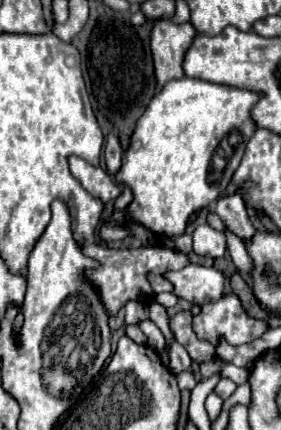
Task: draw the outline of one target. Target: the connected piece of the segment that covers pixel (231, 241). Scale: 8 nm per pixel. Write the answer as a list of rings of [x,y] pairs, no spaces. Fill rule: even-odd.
[[[226,231],[226,239],[228,239],[228,251],[230,251],[230,257],[236,265],[236,269],[242,273],[242,275],[250,275],[252,269],[254,269],[254,261],[252,257],[248,255],[244,243],[230,231]]]

